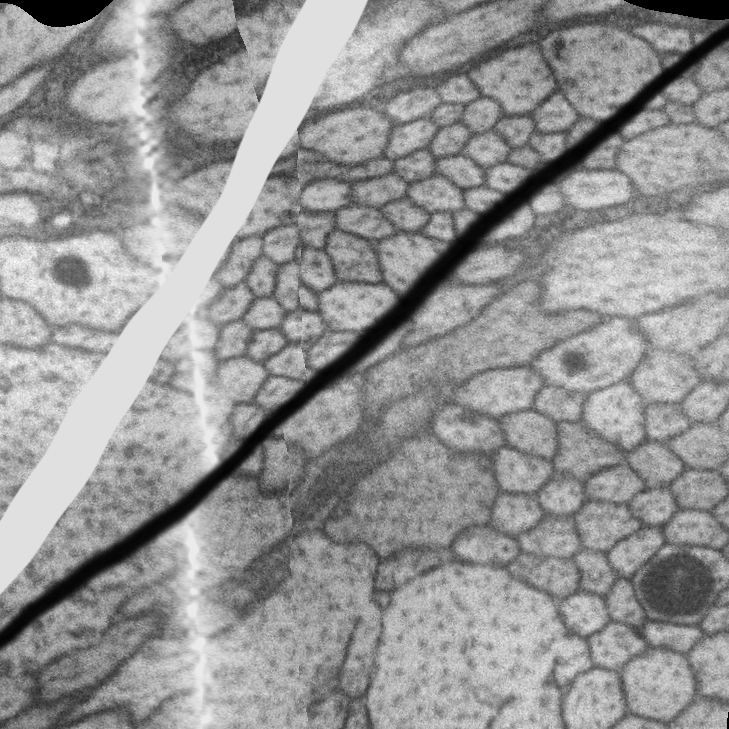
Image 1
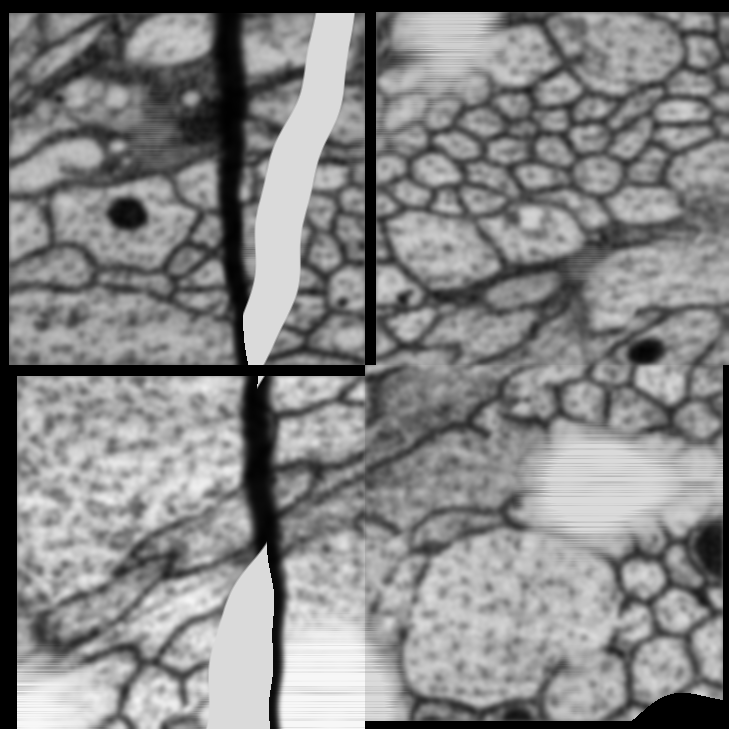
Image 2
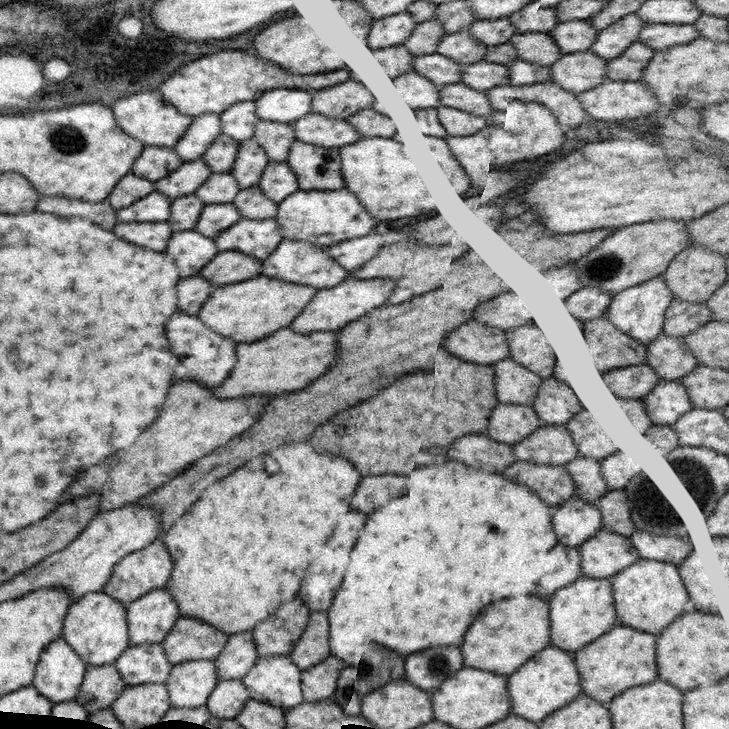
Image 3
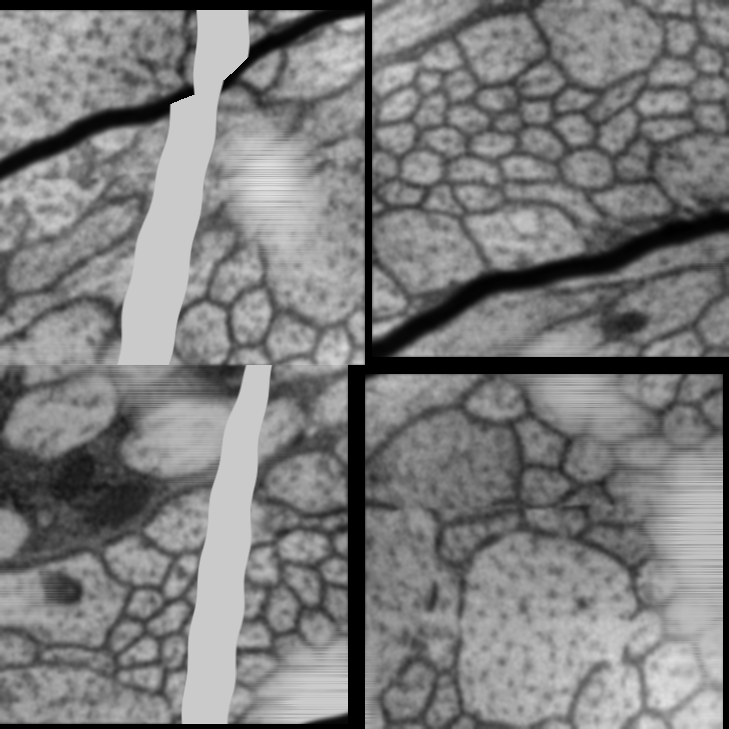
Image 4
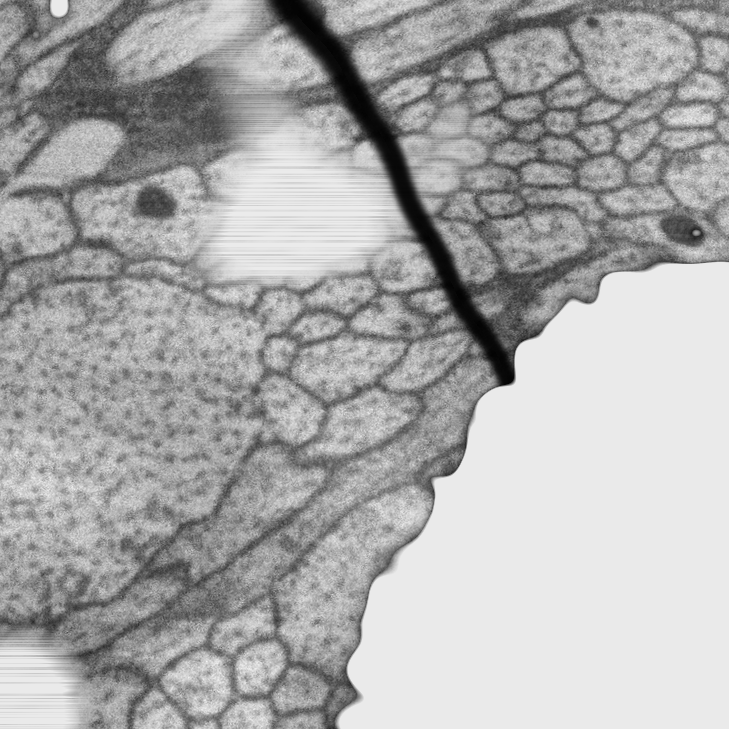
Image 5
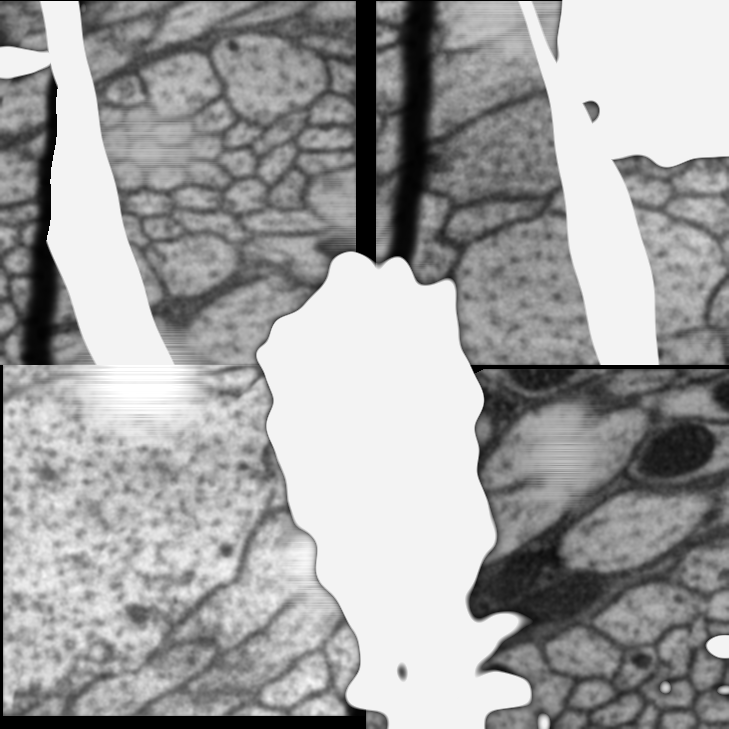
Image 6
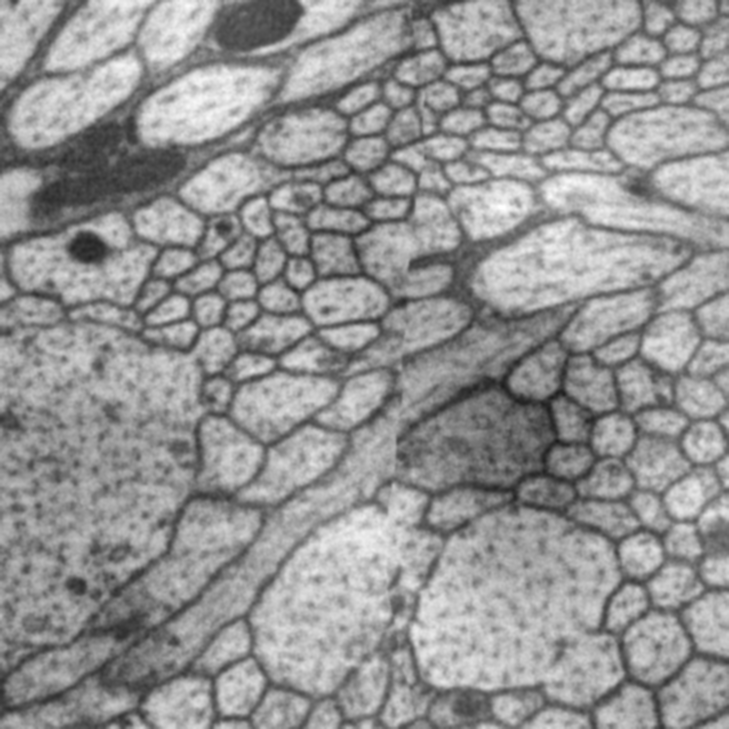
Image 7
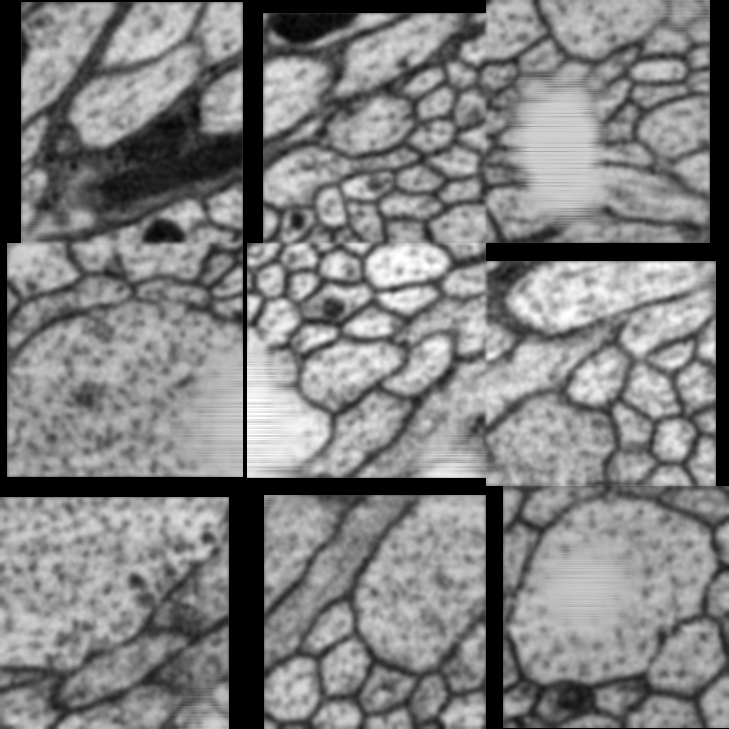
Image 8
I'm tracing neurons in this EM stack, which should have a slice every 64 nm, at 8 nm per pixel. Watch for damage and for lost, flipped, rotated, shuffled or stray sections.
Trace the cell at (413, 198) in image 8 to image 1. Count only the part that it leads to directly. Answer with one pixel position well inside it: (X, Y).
(364, 221)

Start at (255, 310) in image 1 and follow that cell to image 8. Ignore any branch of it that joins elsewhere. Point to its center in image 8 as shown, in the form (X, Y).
(299, 255)

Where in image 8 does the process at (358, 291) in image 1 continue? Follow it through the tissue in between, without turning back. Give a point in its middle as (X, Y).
(415, 262)

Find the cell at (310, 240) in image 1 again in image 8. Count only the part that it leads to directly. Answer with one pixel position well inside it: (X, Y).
(365, 220)

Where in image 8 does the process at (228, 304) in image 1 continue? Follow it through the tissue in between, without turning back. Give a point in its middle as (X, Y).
(264, 249)

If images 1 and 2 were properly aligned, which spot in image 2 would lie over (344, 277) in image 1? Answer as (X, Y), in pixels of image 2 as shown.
(356, 255)

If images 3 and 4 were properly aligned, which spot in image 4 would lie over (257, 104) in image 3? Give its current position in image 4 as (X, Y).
(283, 544)

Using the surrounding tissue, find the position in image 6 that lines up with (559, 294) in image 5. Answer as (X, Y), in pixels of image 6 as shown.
(226, 316)

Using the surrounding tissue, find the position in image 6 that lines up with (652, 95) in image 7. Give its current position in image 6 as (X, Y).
(344, 156)

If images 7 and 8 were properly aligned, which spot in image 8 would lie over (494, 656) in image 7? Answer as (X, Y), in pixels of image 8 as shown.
(594, 651)

